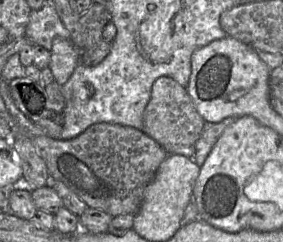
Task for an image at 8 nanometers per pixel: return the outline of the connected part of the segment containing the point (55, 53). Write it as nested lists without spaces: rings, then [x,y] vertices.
[[[61,37],[53,39],[48,68],[60,86],[66,83],[80,62],[80,52],[81,50],[74,45],[71,39]]]

